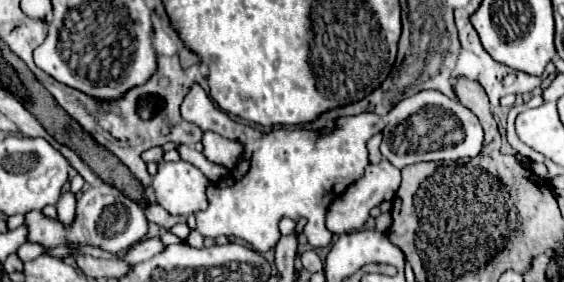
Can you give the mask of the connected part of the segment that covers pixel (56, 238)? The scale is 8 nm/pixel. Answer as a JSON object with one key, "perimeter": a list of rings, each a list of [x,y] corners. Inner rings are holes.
{"perimeter":[[[98,182],[90,188],[86,188],[76,204],[76,214],[72,224],[62,224],[58,218],[48,218],[44,212],[28,212],[24,216],[24,226],[28,228],[28,242],[44,246],[44,254],[54,256],[58,260],[64,260],[68,256],[78,256],[80,252],[76,246],[90,244],[110,254],[120,254],[130,250],[134,244],[144,240],[148,232],[148,220],[140,204],[126,198],[122,192],[118,192],[114,186],[106,182]]]}

